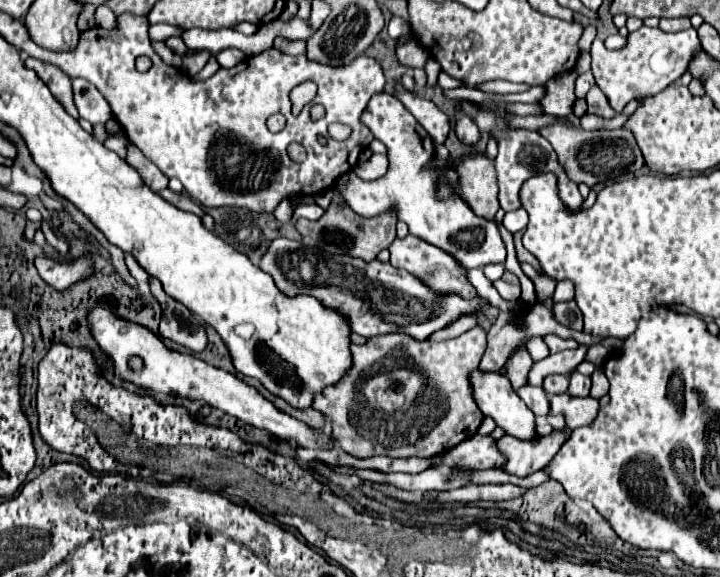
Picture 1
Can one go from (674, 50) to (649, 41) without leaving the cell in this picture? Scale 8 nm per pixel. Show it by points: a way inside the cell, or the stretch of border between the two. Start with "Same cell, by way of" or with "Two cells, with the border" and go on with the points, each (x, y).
Same cell, by way of (674, 48)

